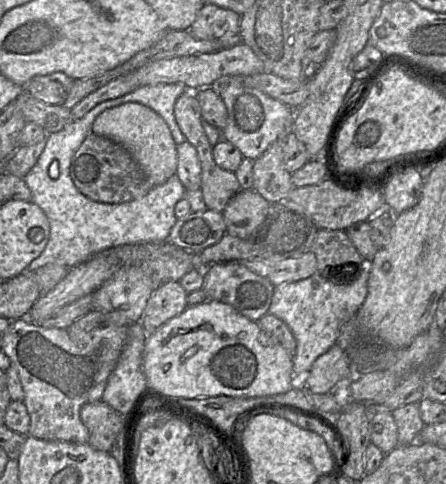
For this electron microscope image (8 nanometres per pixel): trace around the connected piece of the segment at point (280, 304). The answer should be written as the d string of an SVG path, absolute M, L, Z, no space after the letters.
M368 266L349 283L335 283L318 272L312 276L275 286L268 313L281 319L291 330L297 347L293 355L296 383L309 372L314 361L338 343L341 327L354 318L368 292Z

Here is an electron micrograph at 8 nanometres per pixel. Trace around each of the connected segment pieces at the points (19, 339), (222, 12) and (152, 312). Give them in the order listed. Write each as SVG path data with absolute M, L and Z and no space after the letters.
M91 310L67 328L42 327L26 318L11 320L2 334L1 350L15 367L24 390L23 403L30 416L27 436L41 440L66 441L87 444L89 431L82 423L80 410L83 405L100 401L109 376L119 360L128 334L128 326L117 325L97 310Z
M204 3L189 31L202 40L218 40L227 33L240 34L240 16L233 10Z
M179 281L162 283L154 290L142 316L146 334L151 334L187 307L188 294Z

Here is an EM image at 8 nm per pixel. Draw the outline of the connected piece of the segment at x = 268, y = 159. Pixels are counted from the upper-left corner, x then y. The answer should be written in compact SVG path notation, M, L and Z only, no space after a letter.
M283 141L271 143L253 165L253 189L271 204L287 199L294 188L292 173L284 166Z

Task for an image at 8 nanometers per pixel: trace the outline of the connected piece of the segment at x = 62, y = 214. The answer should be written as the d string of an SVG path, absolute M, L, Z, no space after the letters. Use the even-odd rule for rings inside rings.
M182 83L140 86L125 95L100 102L82 118L73 120L57 132L47 134L45 148L23 179L31 191L31 201L42 209L49 220L50 236L45 249L25 271L34 272L47 264L73 268L110 248L168 240L177 221L175 205L186 196L187 191L177 174L163 184L152 187L140 198L123 203L101 203L87 198L76 188L70 176L70 166L74 153L86 136L92 132L95 118L105 109L125 102L138 102L151 108L167 123L177 145L187 141L174 115L176 101L187 91L187 86ZM53 161L58 162L57 178L51 178L48 172Z

